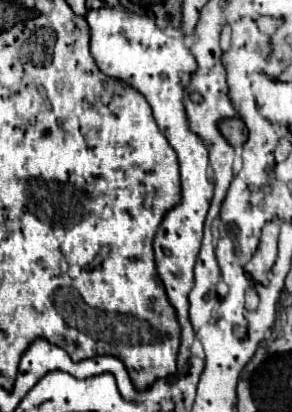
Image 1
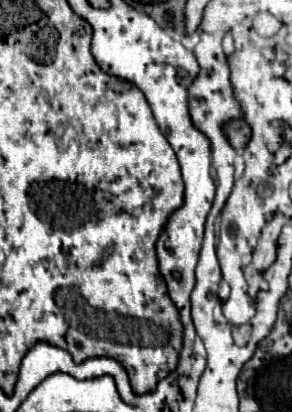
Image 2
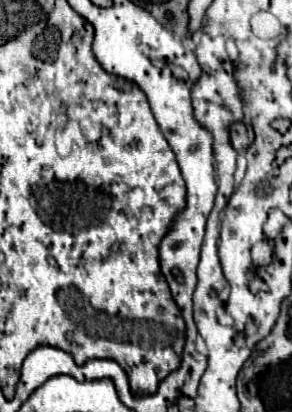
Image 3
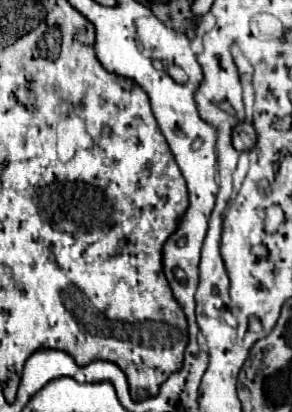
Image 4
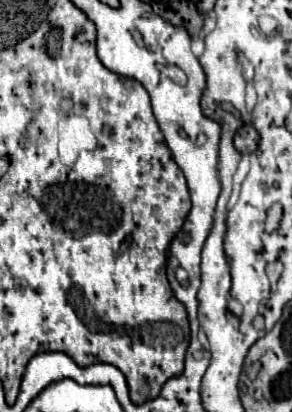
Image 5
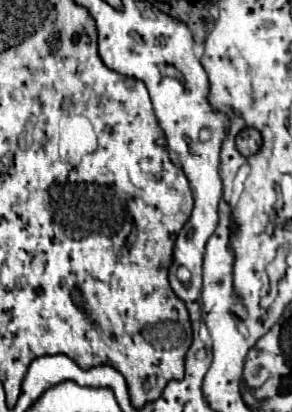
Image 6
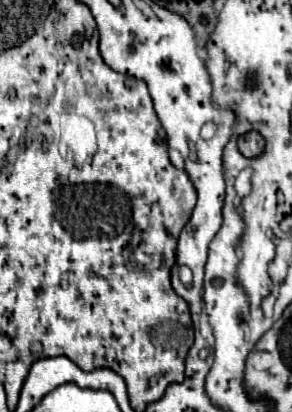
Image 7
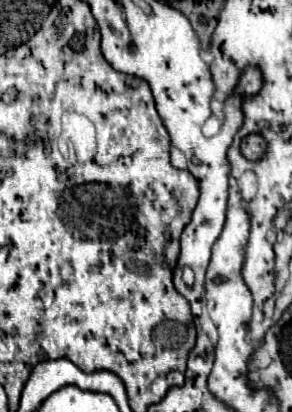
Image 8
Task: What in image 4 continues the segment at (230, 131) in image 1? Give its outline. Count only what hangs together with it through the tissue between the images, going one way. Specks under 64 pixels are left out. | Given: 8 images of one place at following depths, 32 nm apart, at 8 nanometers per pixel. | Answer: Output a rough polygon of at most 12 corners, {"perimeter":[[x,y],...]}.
{"perimeter":[[242,122],[232,132],[238,152],[250,152],[256,146],[252,122]]}

